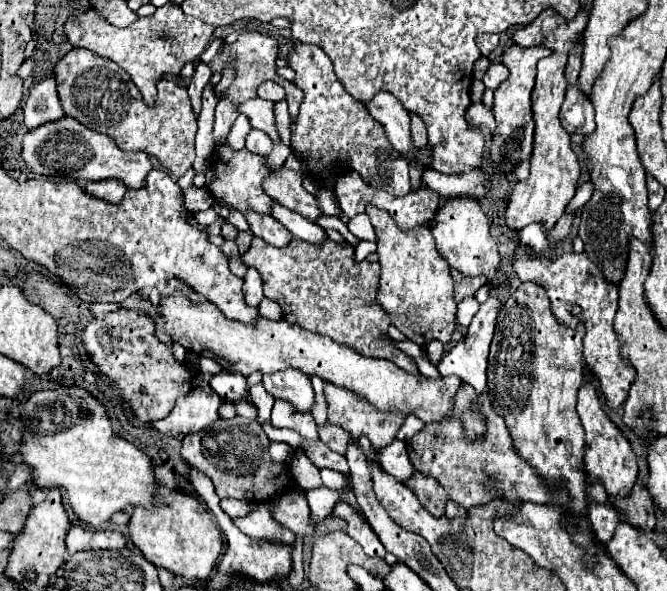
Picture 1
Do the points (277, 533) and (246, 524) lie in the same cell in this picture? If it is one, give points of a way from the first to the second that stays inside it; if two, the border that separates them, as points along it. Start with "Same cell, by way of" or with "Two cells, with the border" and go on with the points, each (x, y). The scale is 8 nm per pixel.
Same cell, by way of (262, 530)

